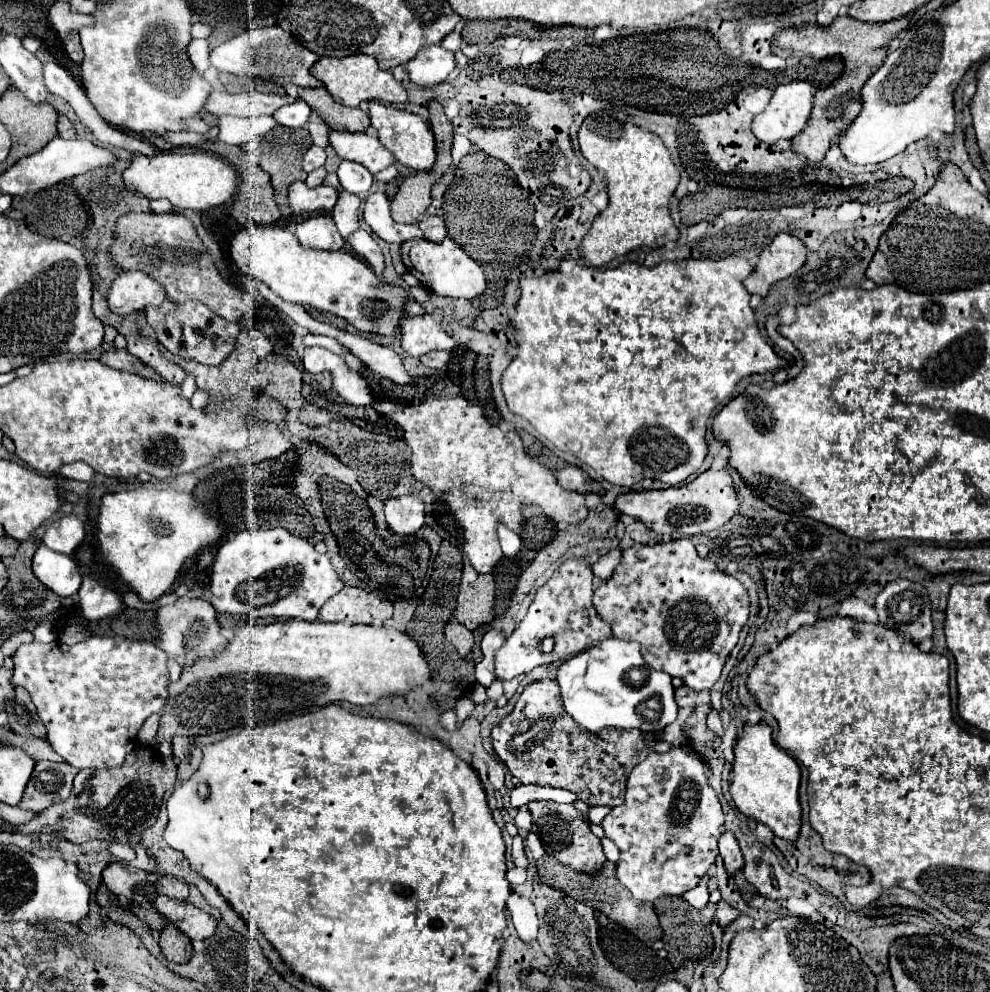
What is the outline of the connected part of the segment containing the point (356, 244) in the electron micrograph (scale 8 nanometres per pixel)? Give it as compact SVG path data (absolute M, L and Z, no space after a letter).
M357 229L357 231L347 239L347 243L351 245L351 249L353 249L357 255L365 257L365 261L371 265L371 269L375 271L375 275L383 281L381 275L383 275L383 271L385 271L385 257L383 257L377 241L375 241L367 231Z

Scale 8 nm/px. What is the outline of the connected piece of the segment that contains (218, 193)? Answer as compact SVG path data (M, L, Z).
M159 153L155 157L133 155L129 167L123 171L123 181L129 191L147 199L169 199L175 209L209 211L223 205L237 193L235 171L219 157L209 153Z

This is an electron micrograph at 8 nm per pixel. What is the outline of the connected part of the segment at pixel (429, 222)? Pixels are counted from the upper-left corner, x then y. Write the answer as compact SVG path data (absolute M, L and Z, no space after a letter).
M427 217L427 219L421 219L417 225L419 225L419 229L423 231L423 237L425 237L427 241L441 243L441 241L447 237L445 221L443 221L441 217Z

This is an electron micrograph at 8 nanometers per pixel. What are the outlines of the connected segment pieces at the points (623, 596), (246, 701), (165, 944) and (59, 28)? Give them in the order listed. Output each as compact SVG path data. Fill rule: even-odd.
M689 539L625 549L613 577L595 591L593 603L617 639L637 641L651 667L671 677L681 677L691 689L711 689L715 685L749 617L749 595L745 587L735 577L719 571L713 561L701 559Z
M285 619L285 621L275 621L269 625L245 625L235 629L235 637L231 645L227 645L215 659L199 659L199 663L193 663L191 667L185 667L181 673L181 679L177 683L169 683L169 699L163 709L163 721L159 725L159 735L163 739L171 739L175 735L205 735L205 733L217 733L217 731L239 731L243 727L259 725L259 723L273 723L279 719L303 715L309 711L317 711L325 707L327 703L333 701L349 701L355 705L373 705L377 699L401 693L405 695L409 689L413 689L411 683L421 687L423 683L429 681L429 667L427 661L419 649L419 645L405 633L393 629L393 627L361 627L361 625L351 625L351 623L319 623L319 621L301 621L301 619Z
M167 923L165 929L161 931L161 953L173 961L173 963L187 963L191 959L193 947L191 947L191 939L187 939L187 935L183 935L173 923Z
M53 3L49 9L49 19L53 29L59 33L69 57L75 63L83 61L83 49L79 43L79 29L85 25L93 25L95 17L93 15L83 15L83 13L71 13L69 3Z

